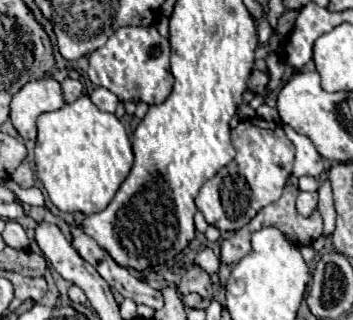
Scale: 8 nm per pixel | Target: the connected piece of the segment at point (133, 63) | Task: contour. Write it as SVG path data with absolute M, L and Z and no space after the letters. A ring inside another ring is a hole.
M126 26L116 30L108 42L88 56L87 75L95 86L112 90L122 102L142 100L146 104L162 104L172 92L174 76L170 72L170 44L154 26Z

